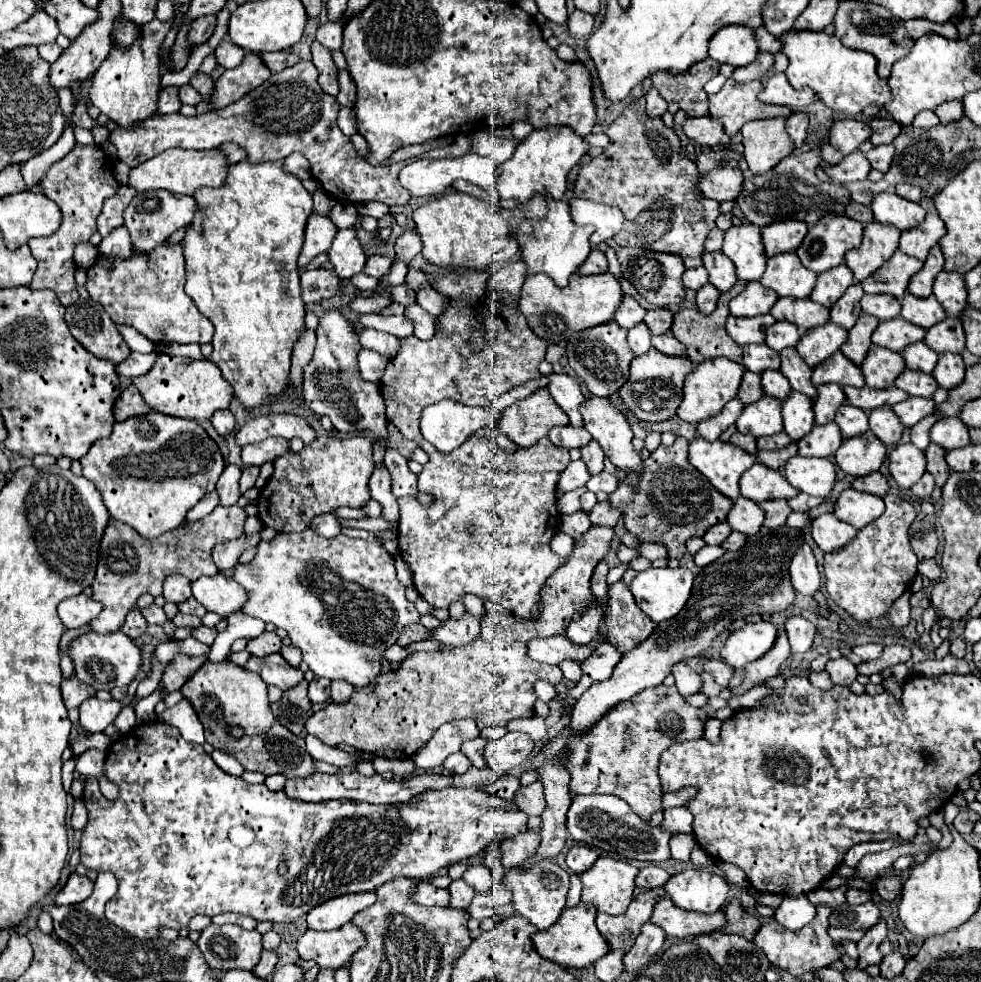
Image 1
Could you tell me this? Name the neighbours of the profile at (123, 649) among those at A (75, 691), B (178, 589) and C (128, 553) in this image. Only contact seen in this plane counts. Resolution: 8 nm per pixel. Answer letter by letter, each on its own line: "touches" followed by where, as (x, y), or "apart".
A: touches (84, 683)
B: apart
C: touches (105, 633)

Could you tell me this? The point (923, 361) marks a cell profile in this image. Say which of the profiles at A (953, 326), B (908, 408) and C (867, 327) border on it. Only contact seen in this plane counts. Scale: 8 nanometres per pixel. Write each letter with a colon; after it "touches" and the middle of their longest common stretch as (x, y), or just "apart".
A: touches (930, 347)
B: apart
C: apart

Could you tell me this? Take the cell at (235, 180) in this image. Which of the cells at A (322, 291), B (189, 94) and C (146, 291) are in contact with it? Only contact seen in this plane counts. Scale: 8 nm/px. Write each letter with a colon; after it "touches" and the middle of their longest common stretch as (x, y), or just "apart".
A: touches (300, 288)
B: apart
C: touches (191, 297)

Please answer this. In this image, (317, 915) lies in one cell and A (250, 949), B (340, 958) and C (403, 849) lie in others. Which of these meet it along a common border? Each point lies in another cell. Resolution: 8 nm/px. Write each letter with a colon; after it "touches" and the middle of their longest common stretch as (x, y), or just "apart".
A: apart
B: touches (329, 930)
C: touches (338, 896)

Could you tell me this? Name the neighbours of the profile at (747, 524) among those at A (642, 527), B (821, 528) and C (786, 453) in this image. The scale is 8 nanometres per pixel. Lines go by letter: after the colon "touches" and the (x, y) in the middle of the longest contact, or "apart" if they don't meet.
A: touches (729, 510)
B: apart
C: apart

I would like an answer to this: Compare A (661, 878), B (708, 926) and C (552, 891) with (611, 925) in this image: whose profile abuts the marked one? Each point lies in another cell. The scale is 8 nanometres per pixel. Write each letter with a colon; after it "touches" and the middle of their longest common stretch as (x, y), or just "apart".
A: touches (650, 889)
B: touches (654, 907)
C: apart

